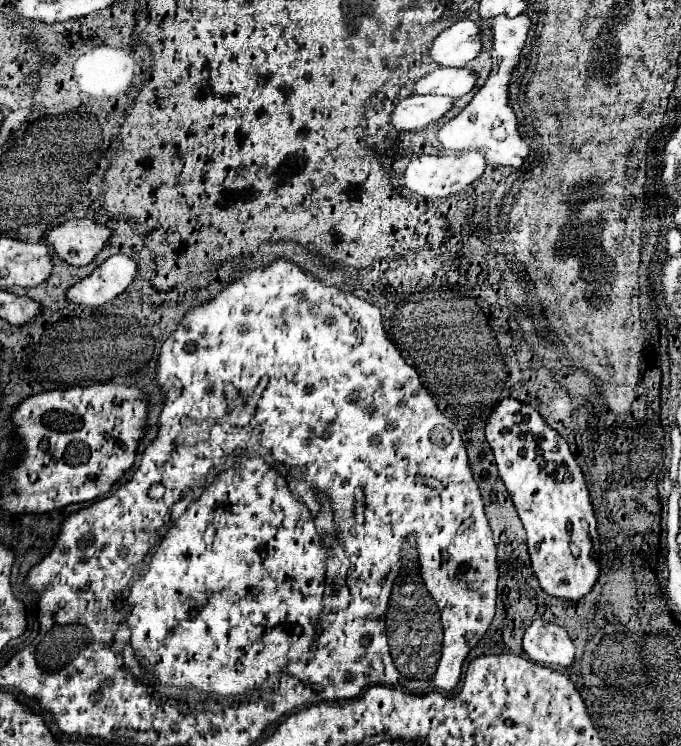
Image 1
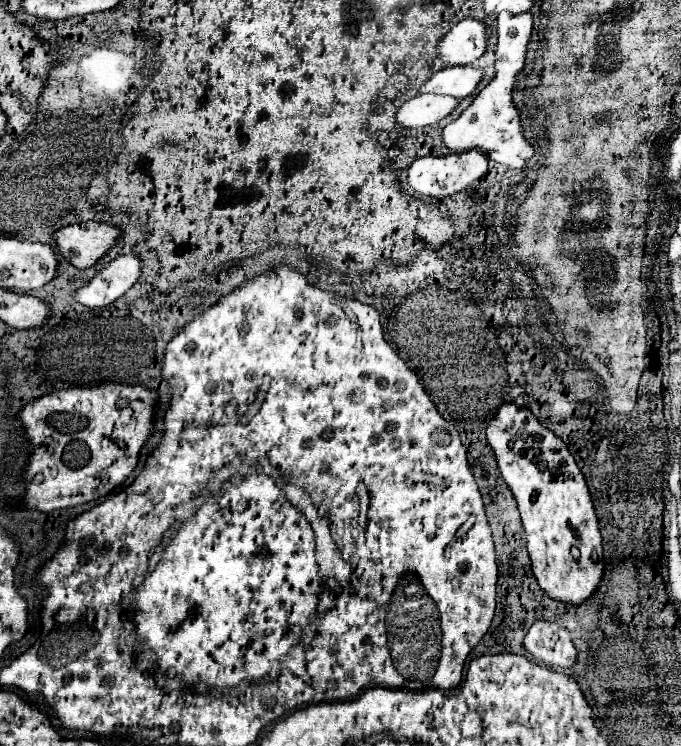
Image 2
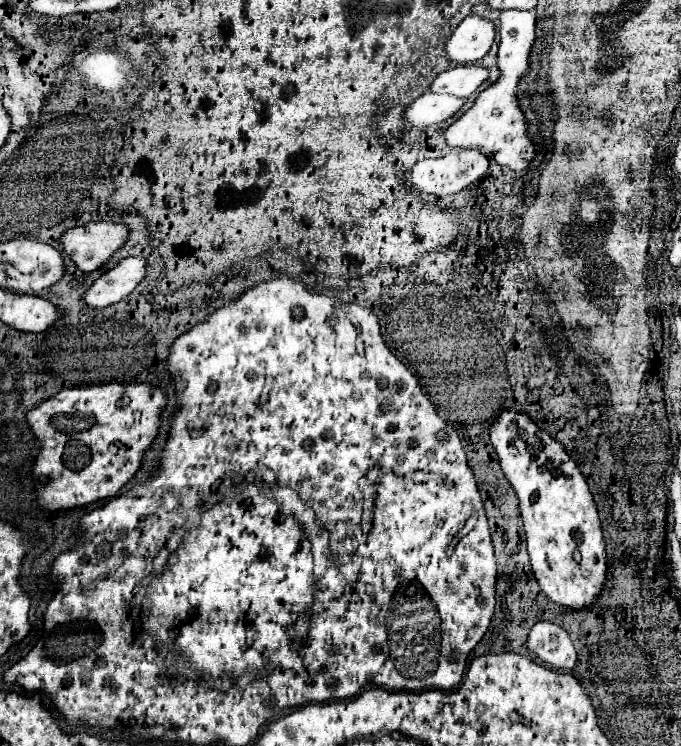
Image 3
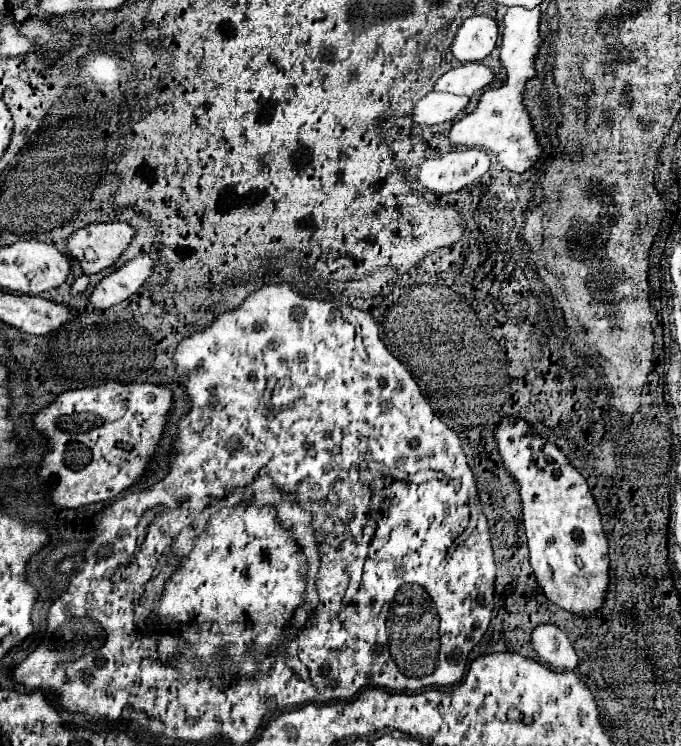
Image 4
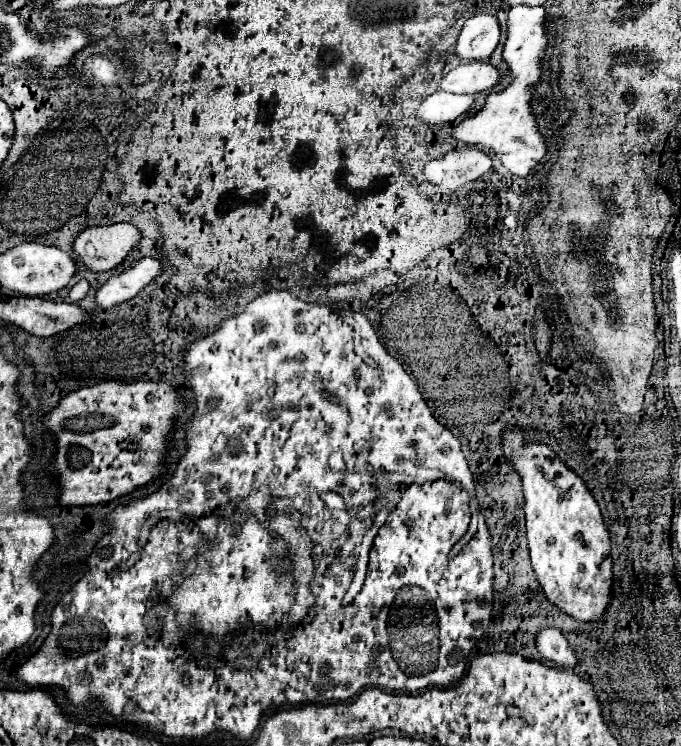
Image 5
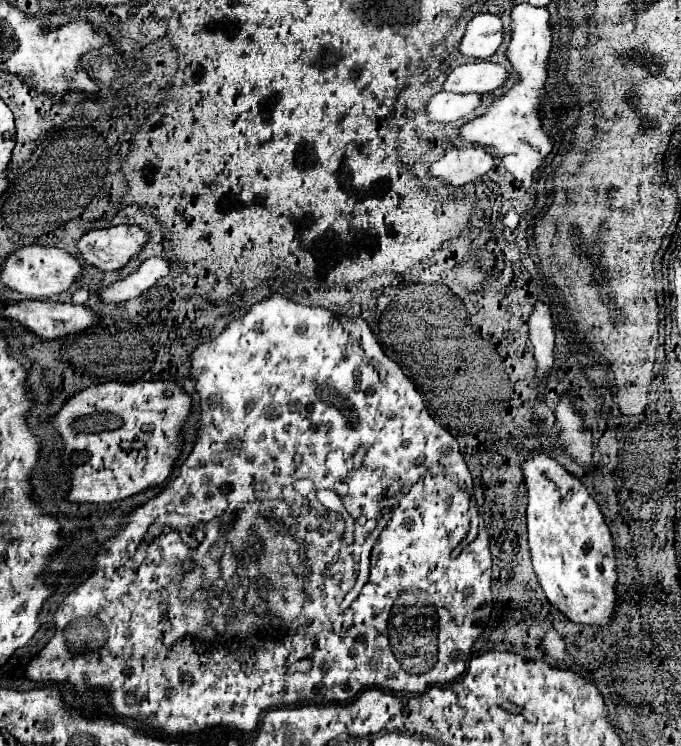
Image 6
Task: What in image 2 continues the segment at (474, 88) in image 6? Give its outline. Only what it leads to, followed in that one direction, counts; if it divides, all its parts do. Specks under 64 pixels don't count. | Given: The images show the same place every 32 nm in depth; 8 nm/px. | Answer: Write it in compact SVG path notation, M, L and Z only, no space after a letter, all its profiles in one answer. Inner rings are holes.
M454 66L434 72L426 82L420 84L420 94L448 94L454 98L464 98L474 92L482 78L482 72L472 66Z

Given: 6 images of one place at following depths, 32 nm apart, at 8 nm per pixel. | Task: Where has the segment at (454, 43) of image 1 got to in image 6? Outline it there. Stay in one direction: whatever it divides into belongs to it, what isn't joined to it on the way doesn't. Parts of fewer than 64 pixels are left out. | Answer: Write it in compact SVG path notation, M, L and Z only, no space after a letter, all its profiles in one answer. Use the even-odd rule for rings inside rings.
M494 14L474 16L464 30L464 36L458 44L458 50L466 58L486 60L490 58L502 42L502 22Z

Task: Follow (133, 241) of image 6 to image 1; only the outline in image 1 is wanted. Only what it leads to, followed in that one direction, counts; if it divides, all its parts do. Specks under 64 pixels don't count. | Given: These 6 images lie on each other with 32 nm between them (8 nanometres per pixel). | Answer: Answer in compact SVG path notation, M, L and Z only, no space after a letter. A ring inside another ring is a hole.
M72 218L72 220L64 220L62 224L50 228L44 232L42 240L50 246L52 254L60 260L64 260L70 266L86 266L92 262L92 258L102 250L102 246L108 242L110 238L110 230L102 224L96 224L88 218Z

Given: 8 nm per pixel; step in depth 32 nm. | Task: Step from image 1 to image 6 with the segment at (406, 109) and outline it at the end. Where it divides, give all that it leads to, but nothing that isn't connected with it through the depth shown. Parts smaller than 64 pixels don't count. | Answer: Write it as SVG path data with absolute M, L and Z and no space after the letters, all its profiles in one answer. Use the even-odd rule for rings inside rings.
M442 90L428 100L428 104L422 108L422 114L432 122L450 124L460 118L468 118L478 106L478 102L478 94L454 94Z

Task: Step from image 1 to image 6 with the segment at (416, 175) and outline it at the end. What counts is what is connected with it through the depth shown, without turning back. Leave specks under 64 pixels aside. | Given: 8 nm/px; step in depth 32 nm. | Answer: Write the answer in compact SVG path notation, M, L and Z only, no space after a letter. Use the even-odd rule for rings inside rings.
M480 146L454 148L438 162L430 164L428 174L448 188L464 186L492 168L492 156Z

